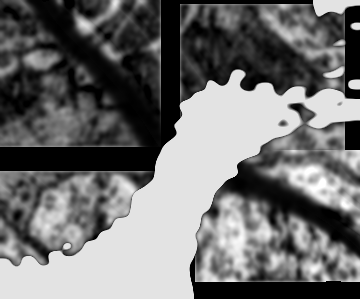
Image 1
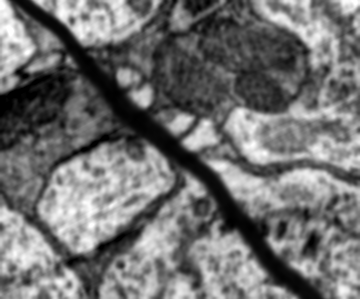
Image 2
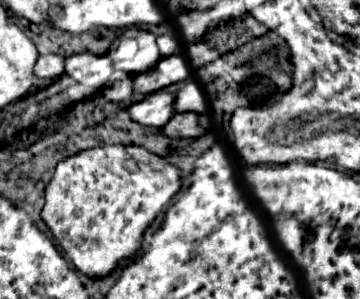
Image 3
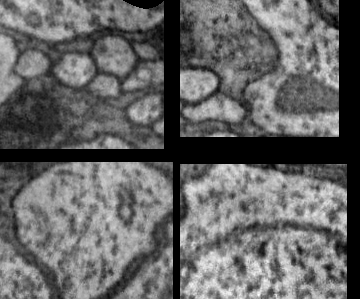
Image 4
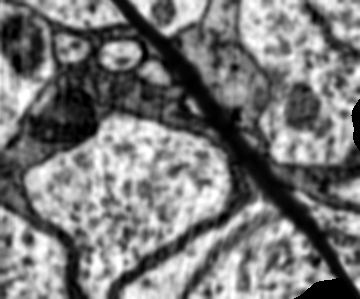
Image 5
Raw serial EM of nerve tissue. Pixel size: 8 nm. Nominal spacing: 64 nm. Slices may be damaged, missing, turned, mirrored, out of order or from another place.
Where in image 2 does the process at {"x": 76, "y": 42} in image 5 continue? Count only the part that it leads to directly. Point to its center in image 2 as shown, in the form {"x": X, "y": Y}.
{"x": 44, "y": 62}

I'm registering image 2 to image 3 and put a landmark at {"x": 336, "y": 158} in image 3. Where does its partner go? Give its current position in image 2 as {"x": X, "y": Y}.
{"x": 342, "y": 161}

